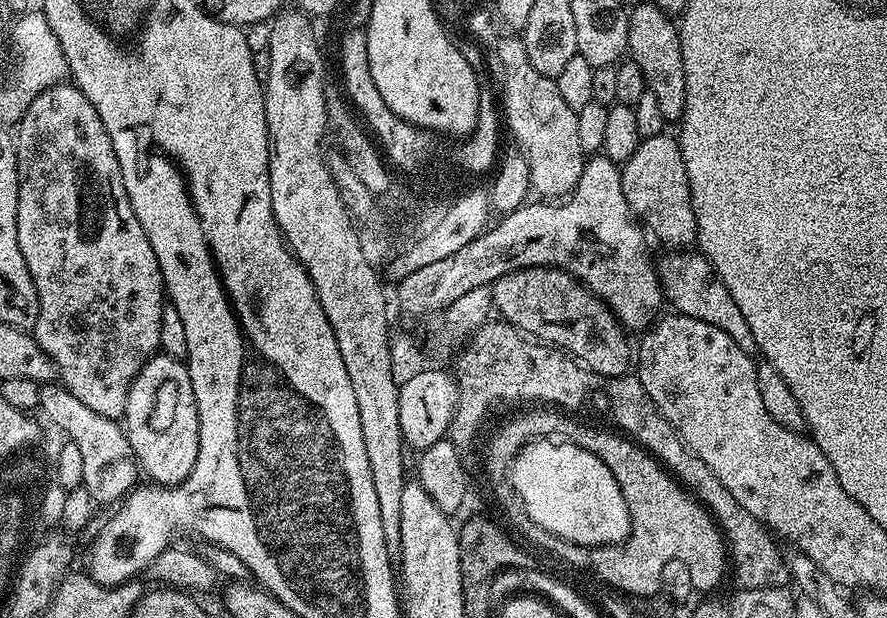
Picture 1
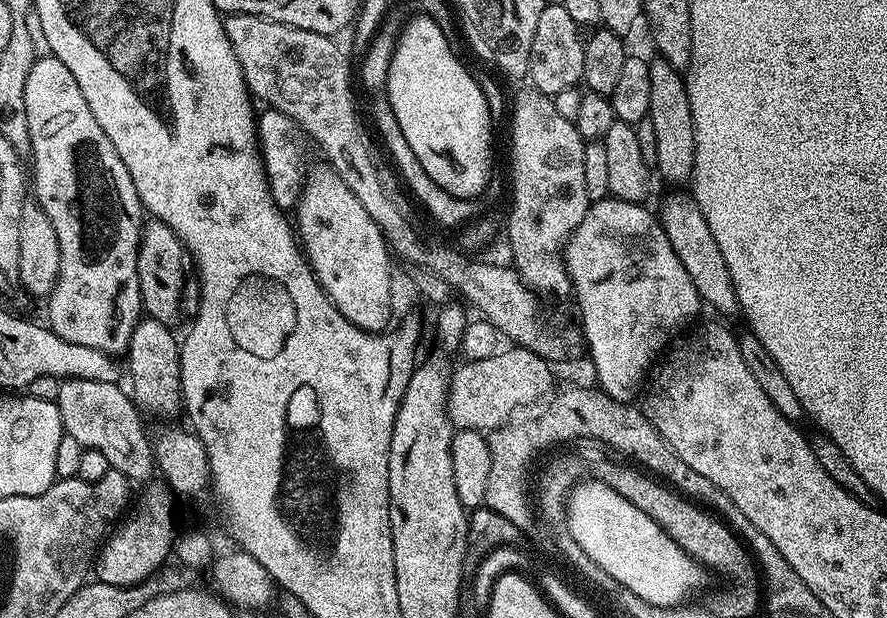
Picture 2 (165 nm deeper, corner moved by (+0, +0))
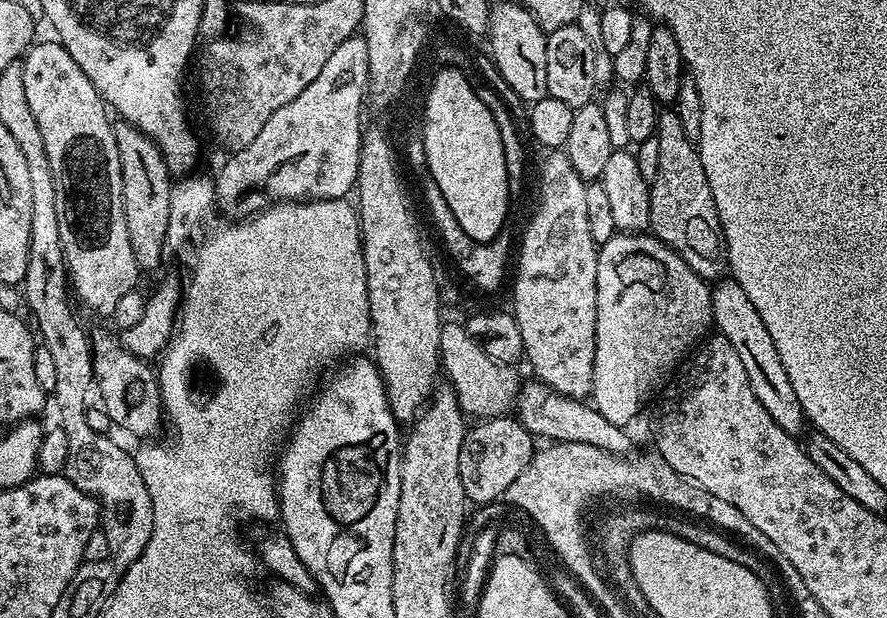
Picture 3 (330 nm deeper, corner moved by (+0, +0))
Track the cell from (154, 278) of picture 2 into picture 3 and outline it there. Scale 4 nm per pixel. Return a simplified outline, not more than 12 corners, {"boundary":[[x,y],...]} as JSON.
{"boundary":[[122,119],[112,129],[137,269],[164,260],[174,180]]}

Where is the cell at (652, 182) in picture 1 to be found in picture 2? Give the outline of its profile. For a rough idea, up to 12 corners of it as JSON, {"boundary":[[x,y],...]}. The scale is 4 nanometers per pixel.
{"boundary":[[688,194],[668,196],[658,219],[701,301],[735,317],[726,258]]}

